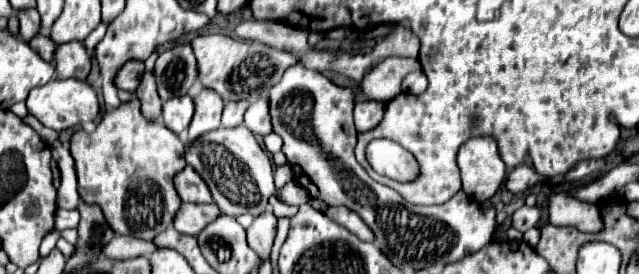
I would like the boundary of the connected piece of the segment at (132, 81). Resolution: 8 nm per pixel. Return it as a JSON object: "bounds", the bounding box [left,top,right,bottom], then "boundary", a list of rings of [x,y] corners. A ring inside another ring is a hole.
{"bounds":[115,61,145,93],"boundary":[[[129,61],[125,63],[125,67],[117,73],[117,79],[115,79],[115,85],[119,89],[125,89],[129,93],[135,93],[137,87],[139,87],[139,81],[141,81],[141,75],[145,71],[145,63],[143,61]]]}

